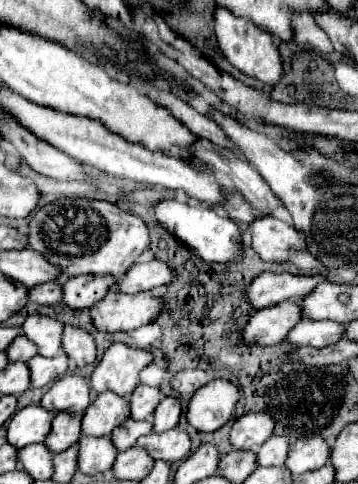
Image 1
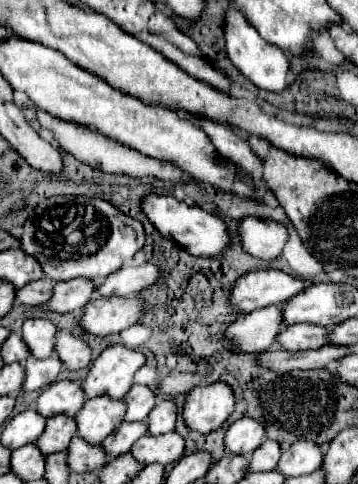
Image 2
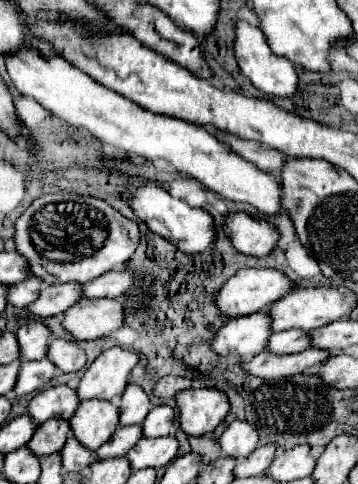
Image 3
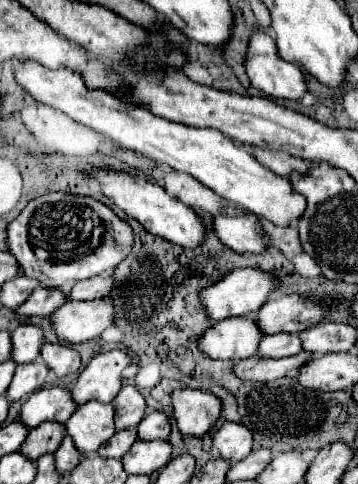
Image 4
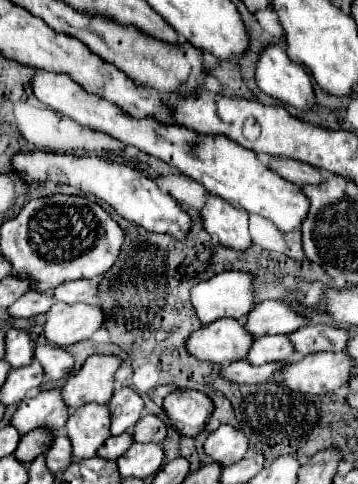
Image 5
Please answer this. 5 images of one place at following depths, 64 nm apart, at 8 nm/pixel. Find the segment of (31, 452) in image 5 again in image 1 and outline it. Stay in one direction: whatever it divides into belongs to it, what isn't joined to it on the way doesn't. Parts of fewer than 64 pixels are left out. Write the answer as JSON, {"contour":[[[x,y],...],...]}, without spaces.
{"contour":[[[58,412],[52,420],[52,432],[48,434],[46,444],[52,452],[62,452],[74,446],[80,436],[82,436],[82,414]]]}

